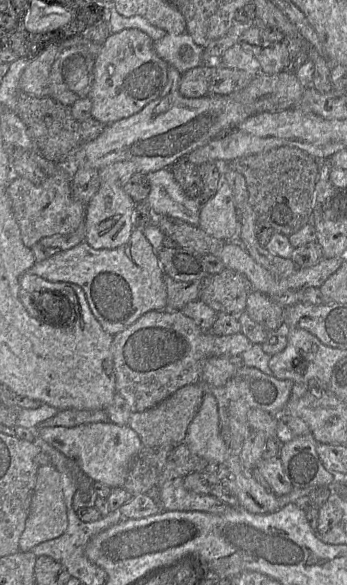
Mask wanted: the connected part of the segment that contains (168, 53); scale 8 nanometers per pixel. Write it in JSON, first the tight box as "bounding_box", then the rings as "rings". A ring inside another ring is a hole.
{"bounding_box":[153,32,204,75],"rings":[[[187,32],[182,34],[167,33],[162,39],[154,41],[153,46],[157,55],[165,60],[169,66],[175,67],[181,75],[204,63],[204,48],[197,45]],[[182,46],[189,46],[192,49],[191,60],[182,60],[180,55]]]}

